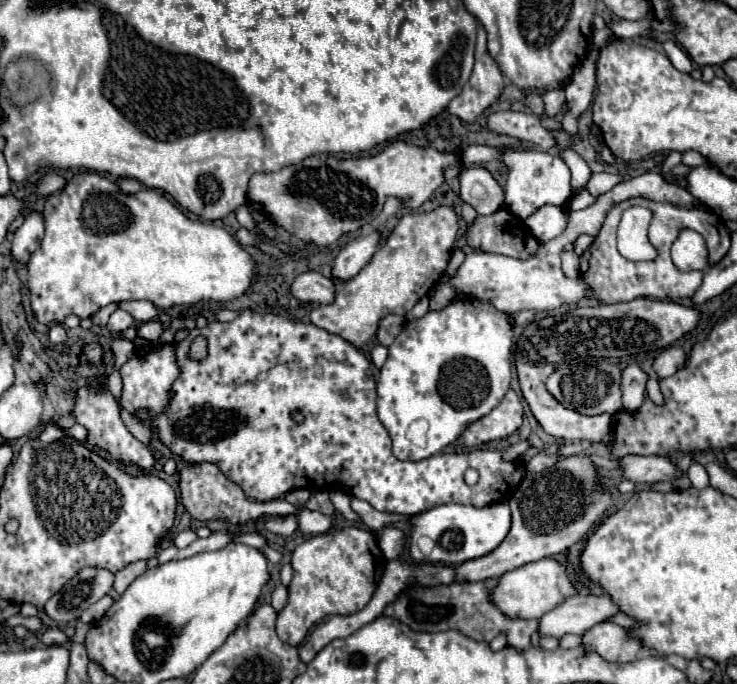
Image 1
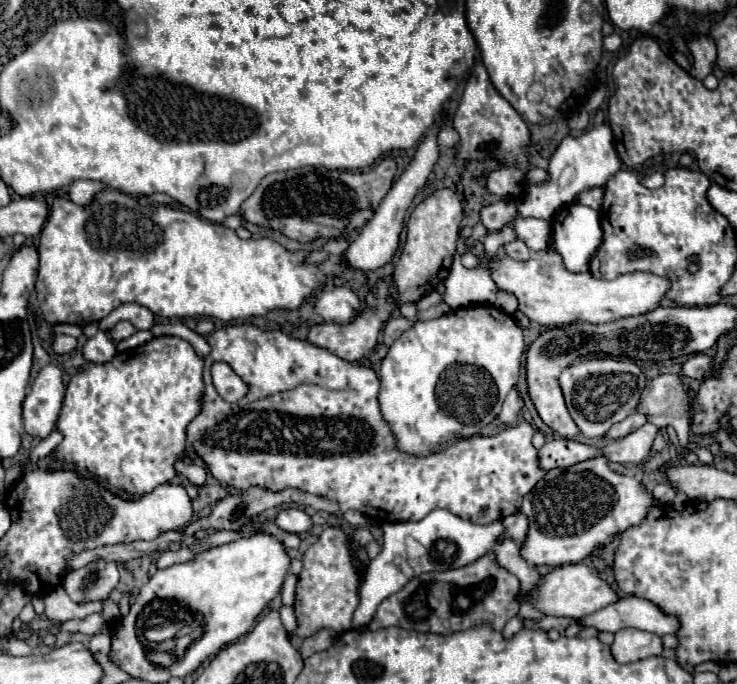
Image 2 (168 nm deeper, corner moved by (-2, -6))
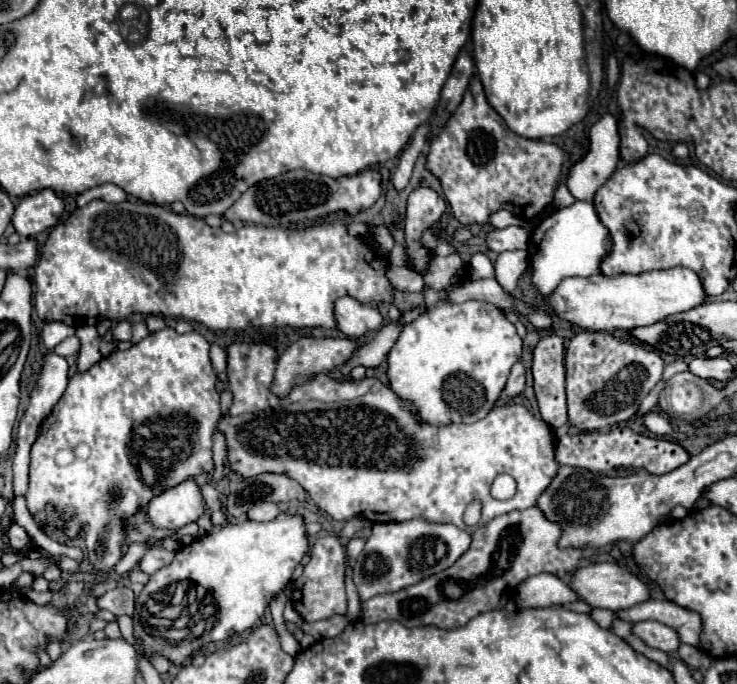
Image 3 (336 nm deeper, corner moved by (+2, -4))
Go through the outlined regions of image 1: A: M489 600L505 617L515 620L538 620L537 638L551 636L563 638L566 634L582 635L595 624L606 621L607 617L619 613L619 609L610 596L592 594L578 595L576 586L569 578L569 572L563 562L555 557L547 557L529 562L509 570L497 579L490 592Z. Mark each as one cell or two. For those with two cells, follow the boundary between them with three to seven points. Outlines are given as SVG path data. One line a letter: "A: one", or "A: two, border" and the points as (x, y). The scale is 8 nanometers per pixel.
A: two, border (577, 595), (574, 594), (566, 597), (539, 619)

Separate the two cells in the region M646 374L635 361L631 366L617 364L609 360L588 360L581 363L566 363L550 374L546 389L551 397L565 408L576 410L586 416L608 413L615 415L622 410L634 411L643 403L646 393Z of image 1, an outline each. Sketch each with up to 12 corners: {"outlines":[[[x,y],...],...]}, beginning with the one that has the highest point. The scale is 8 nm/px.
{"outlines":[[[566,363],[546,389],[586,416],[622,411],[621,364]],[[635,361],[623,365],[619,389],[622,409],[643,403],[646,374]]]}

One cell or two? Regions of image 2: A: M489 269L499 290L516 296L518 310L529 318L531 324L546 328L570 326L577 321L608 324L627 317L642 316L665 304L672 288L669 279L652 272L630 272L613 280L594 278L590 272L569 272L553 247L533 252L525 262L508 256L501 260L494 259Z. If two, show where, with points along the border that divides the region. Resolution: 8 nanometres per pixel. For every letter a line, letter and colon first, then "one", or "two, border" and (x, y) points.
A: one

